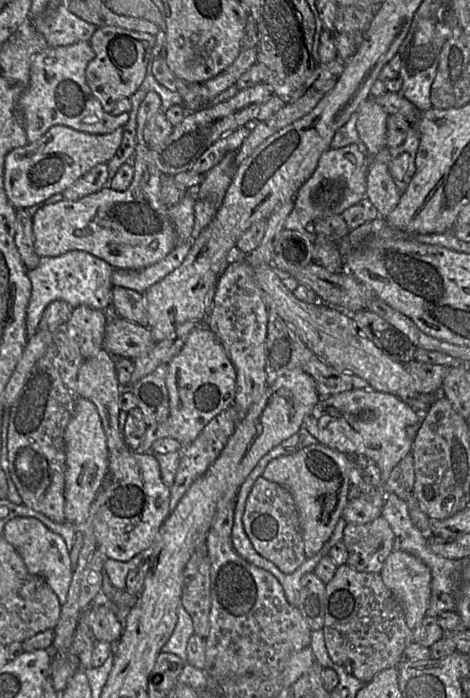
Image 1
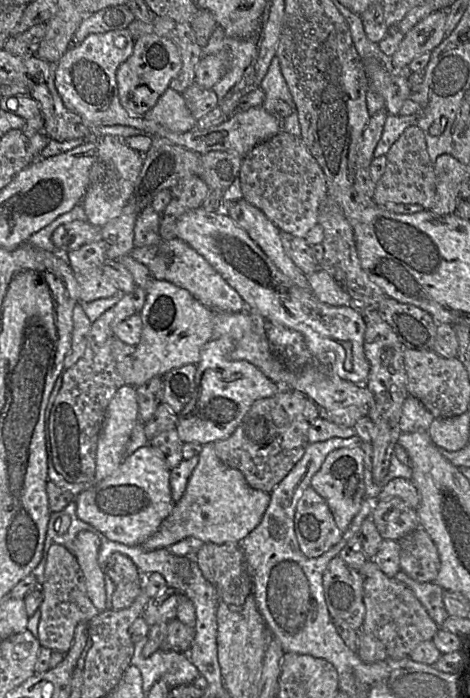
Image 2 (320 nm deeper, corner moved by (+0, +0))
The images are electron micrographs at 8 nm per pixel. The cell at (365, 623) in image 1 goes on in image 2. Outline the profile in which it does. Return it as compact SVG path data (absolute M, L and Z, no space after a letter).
M368 560L359 572L363 577L365 616L358 631L380 640L386 647L387 657L396 660L408 657L419 643L432 640L440 627L432 620L411 589L395 577L383 573L373 560Z

